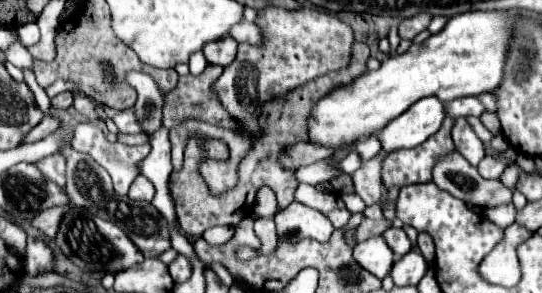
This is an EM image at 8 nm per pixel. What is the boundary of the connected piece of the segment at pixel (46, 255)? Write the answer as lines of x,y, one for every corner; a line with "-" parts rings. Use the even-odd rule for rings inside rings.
27,237
25,261
27,261
27,273
35,275
41,269
51,269
53,267
53,253
43,243
41,237

